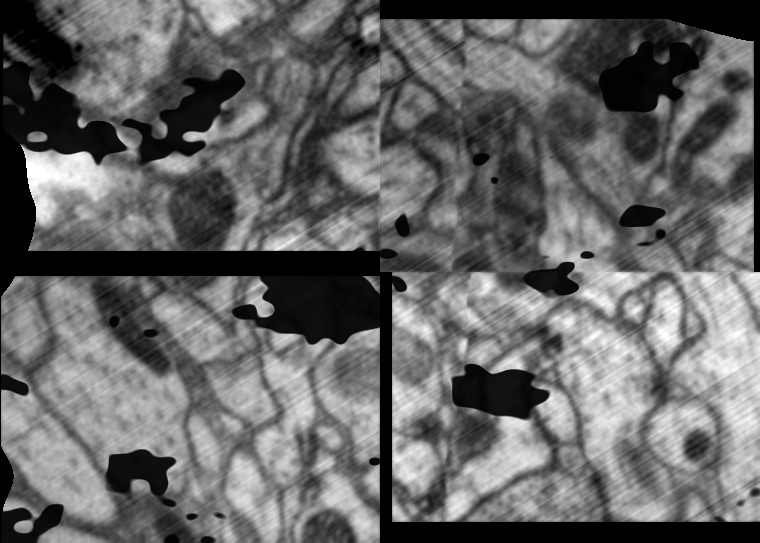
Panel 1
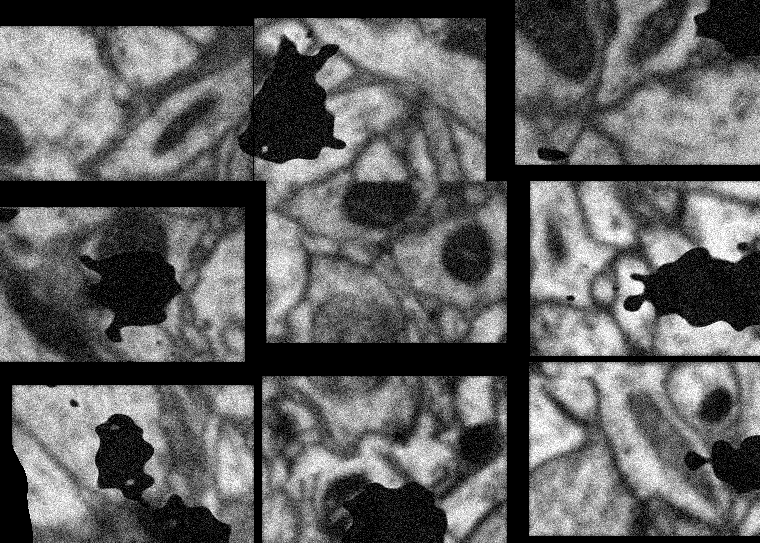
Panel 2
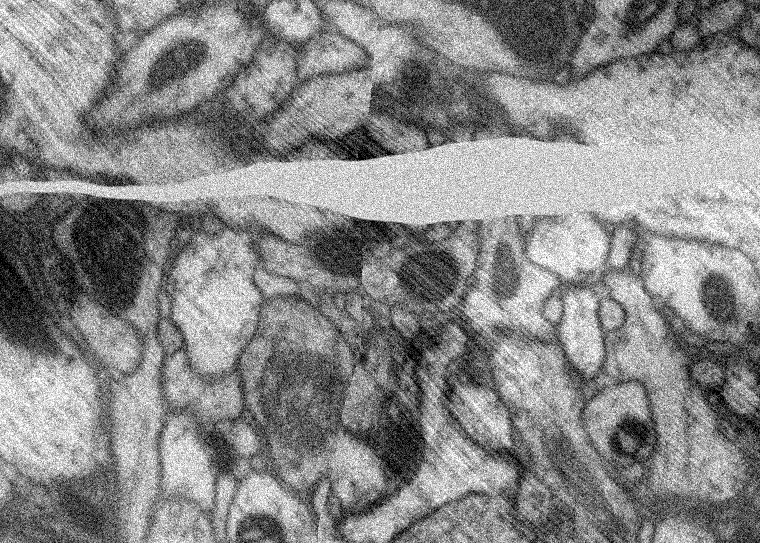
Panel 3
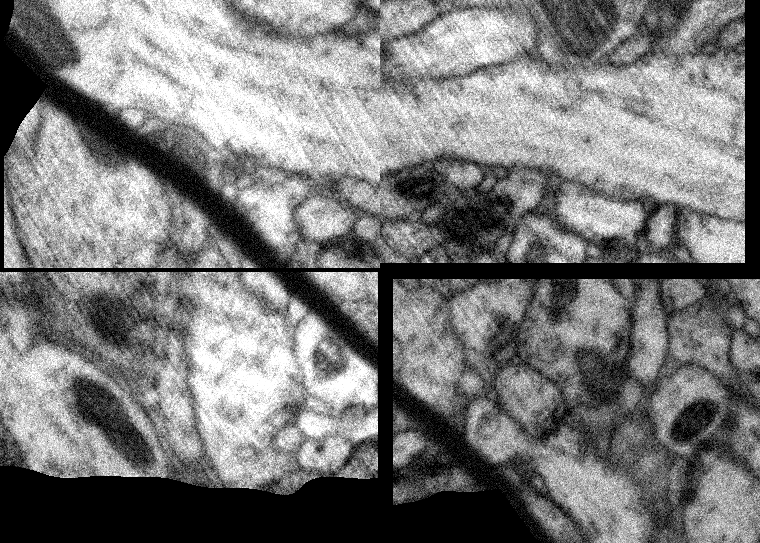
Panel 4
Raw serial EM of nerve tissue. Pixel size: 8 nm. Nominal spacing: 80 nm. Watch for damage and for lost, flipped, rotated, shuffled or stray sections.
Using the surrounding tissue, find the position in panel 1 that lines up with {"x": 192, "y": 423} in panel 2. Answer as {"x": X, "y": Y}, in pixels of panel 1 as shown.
{"x": 211, "y": 416}

